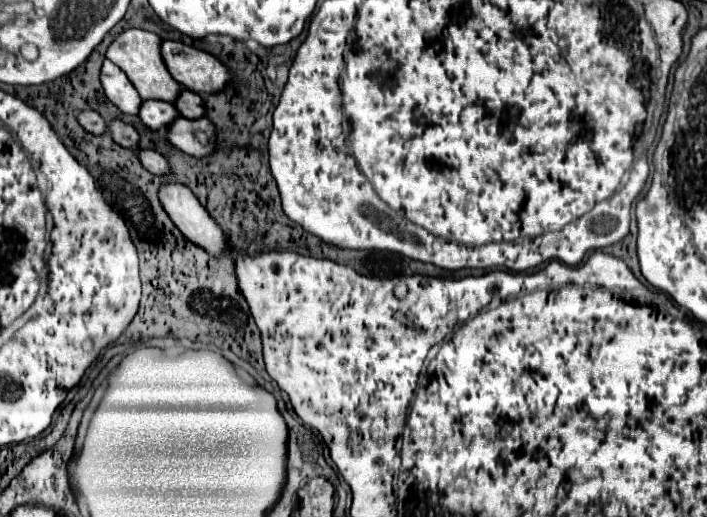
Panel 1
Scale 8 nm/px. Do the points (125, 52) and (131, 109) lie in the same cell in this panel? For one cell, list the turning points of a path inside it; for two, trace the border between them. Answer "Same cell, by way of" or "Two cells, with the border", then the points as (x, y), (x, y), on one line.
Two cells, with the border (105, 58), (118, 65), (126, 73), (143, 101)

